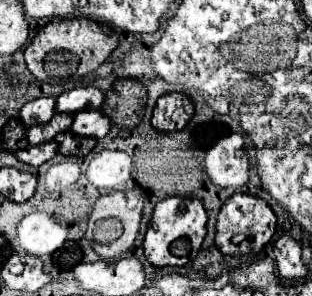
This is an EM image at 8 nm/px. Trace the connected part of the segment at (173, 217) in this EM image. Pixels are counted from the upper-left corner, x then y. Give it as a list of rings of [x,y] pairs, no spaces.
[[[168,197],[164,201],[160,201],[156,207],[154,207],[154,213],[152,213],[152,221],[158,225],[156,231],[150,231],[146,233],[144,237],[144,255],[146,259],[154,265],[154,267],[164,267],[164,265],[186,265],[188,259],[180,259],[180,257],[174,257],[168,247],[174,239],[180,239],[180,237],[186,237],[190,243],[192,243],[192,249],[194,253],[200,249],[202,245],[202,239],[206,235],[206,211],[202,207],[202,203],[198,199],[180,199],[180,197]]]

